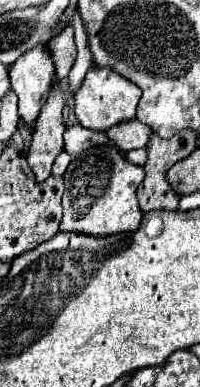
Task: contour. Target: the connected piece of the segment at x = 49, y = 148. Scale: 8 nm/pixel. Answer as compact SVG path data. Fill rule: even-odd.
M54 83L50 97L40 111L40 119L36 123L36 131L32 135L32 145L30 145L30 151L26 157L38 183L42 183L44 179L50 177L54 159L64 151L62 135L64 135L66 127L62 123L62 107L64 107L64 97L62 97L58 83Z

